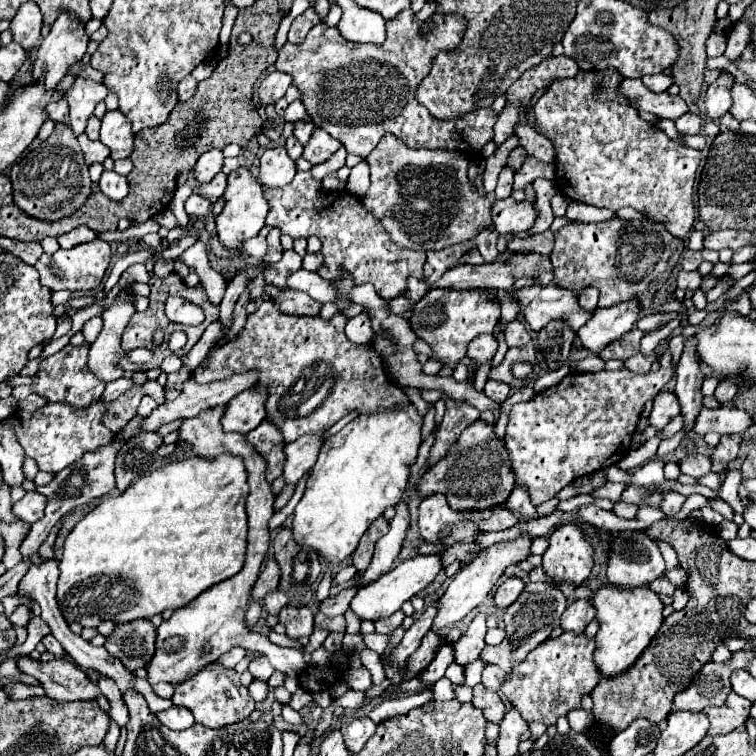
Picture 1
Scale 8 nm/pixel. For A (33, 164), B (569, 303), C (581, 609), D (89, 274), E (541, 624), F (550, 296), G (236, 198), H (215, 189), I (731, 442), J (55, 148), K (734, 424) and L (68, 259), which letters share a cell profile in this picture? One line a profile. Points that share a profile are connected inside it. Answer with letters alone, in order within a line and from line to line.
A J
B F
C
D L
E
G
H
I
K

